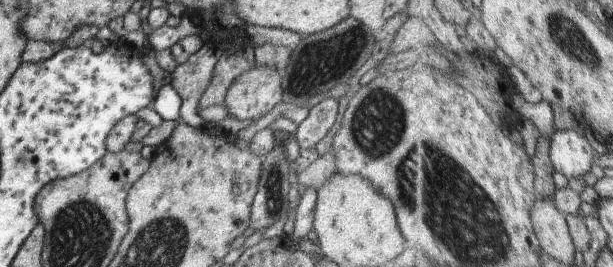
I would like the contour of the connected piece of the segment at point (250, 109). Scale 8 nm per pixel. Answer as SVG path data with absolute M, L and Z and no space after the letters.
M254 64L249 69L243 70L243 73L231 81L224 93L223 103L226 111L239 121L262 117L281 101L280 79L281 72L271 65Z

